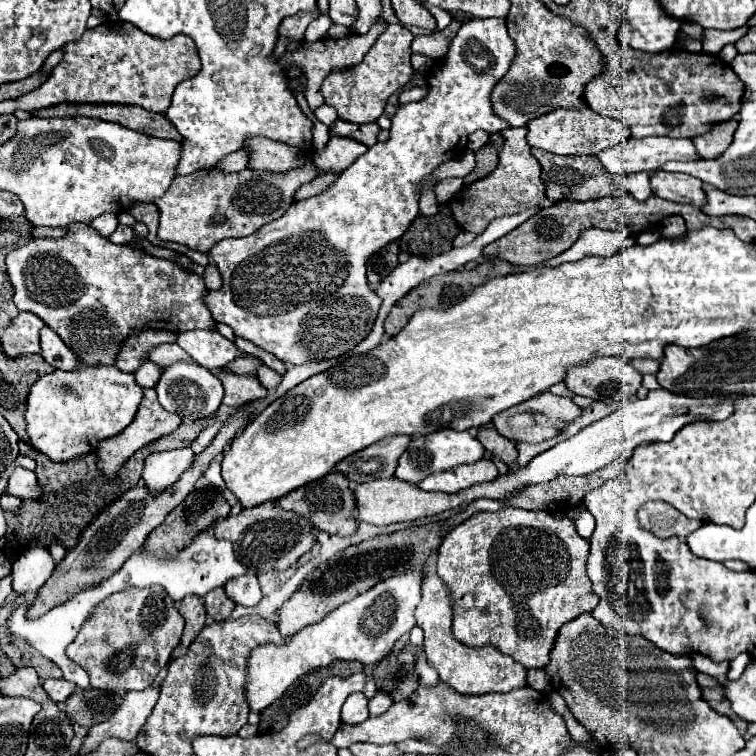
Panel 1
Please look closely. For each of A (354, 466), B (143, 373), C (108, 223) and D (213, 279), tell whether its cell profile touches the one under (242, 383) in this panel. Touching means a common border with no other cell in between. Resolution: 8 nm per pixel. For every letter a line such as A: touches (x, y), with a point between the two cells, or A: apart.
A: apart
B: apart
C: apart
D: apart

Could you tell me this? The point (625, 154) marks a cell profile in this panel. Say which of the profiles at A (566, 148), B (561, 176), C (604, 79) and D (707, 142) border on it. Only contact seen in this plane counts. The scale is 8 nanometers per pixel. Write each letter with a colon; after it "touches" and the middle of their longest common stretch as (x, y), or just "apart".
A: touches (612, 145)
B: touches (607, 169)
C: touches (660, 136)
D: touches (695, 148)

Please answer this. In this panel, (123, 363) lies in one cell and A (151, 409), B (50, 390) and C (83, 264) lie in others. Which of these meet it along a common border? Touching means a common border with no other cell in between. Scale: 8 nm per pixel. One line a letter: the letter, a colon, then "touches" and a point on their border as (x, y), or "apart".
A: apart
B: touches (122, 370)
C: touches (142, 330)

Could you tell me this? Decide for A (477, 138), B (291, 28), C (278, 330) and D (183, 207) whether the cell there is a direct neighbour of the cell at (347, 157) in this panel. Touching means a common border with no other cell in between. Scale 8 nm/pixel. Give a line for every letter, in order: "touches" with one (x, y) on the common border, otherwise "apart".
A: apart
B: apart
C: touches (354, 161)
D: touches (315, 167)

